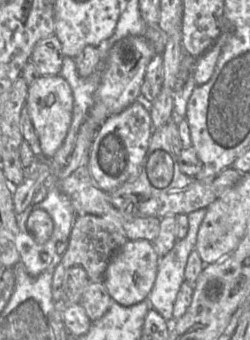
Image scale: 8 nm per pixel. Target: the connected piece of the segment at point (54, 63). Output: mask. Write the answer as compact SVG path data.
M53 34L36 43L30 61L40 76L55 76L61 72L64 57L61 43Z

